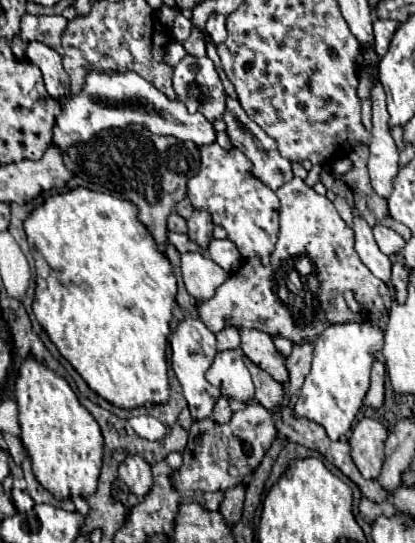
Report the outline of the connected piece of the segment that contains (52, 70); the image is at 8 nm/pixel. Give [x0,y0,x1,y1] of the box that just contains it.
[25,41,71,99]

